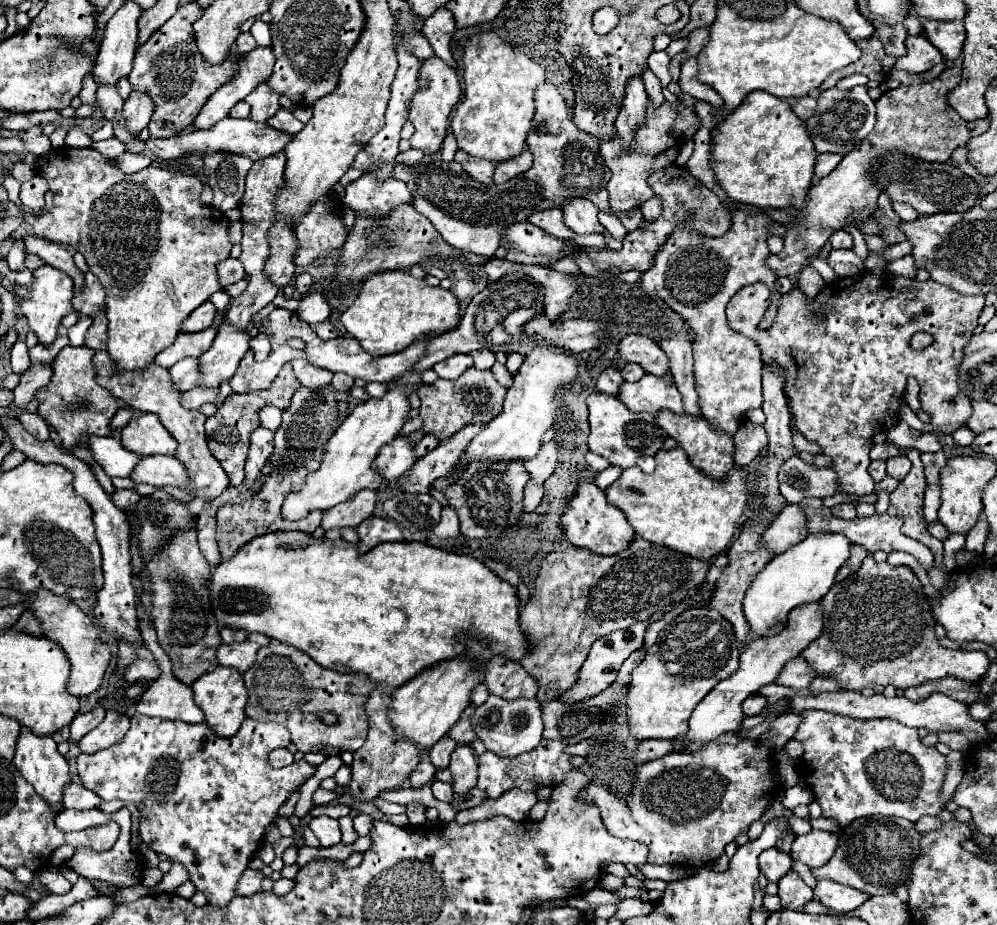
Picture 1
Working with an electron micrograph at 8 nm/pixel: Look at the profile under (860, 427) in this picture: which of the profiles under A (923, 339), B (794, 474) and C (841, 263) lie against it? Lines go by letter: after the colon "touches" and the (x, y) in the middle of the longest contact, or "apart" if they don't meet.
A: touches (921, 348)
B: touches (836, 478)
C: touches (851, 276)

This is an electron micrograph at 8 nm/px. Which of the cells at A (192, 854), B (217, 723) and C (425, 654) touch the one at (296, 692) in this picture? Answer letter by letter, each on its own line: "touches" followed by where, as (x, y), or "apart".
A: touches (273, 721)
B: touches (247, 695)
C: touches (322, 665)

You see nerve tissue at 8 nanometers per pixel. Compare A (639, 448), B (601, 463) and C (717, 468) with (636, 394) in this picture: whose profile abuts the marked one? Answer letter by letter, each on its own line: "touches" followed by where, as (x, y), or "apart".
A: touches (635, 411)
B: apart
C: touches (670, 411)

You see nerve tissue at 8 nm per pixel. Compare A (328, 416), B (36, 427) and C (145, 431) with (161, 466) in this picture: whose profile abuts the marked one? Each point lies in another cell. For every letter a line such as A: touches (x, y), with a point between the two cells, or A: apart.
A: apart
B: apart
C: touches (157, 454)

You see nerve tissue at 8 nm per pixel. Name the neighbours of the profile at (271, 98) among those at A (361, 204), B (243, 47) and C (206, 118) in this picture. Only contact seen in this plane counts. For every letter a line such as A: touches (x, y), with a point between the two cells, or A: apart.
A: apart
B: apart
C: touches (254, 89)

